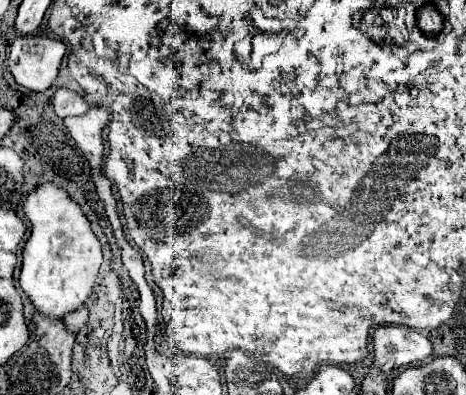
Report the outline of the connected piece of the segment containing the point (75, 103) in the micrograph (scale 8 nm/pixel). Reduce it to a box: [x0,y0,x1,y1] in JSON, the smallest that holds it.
[53,89,89,119]

